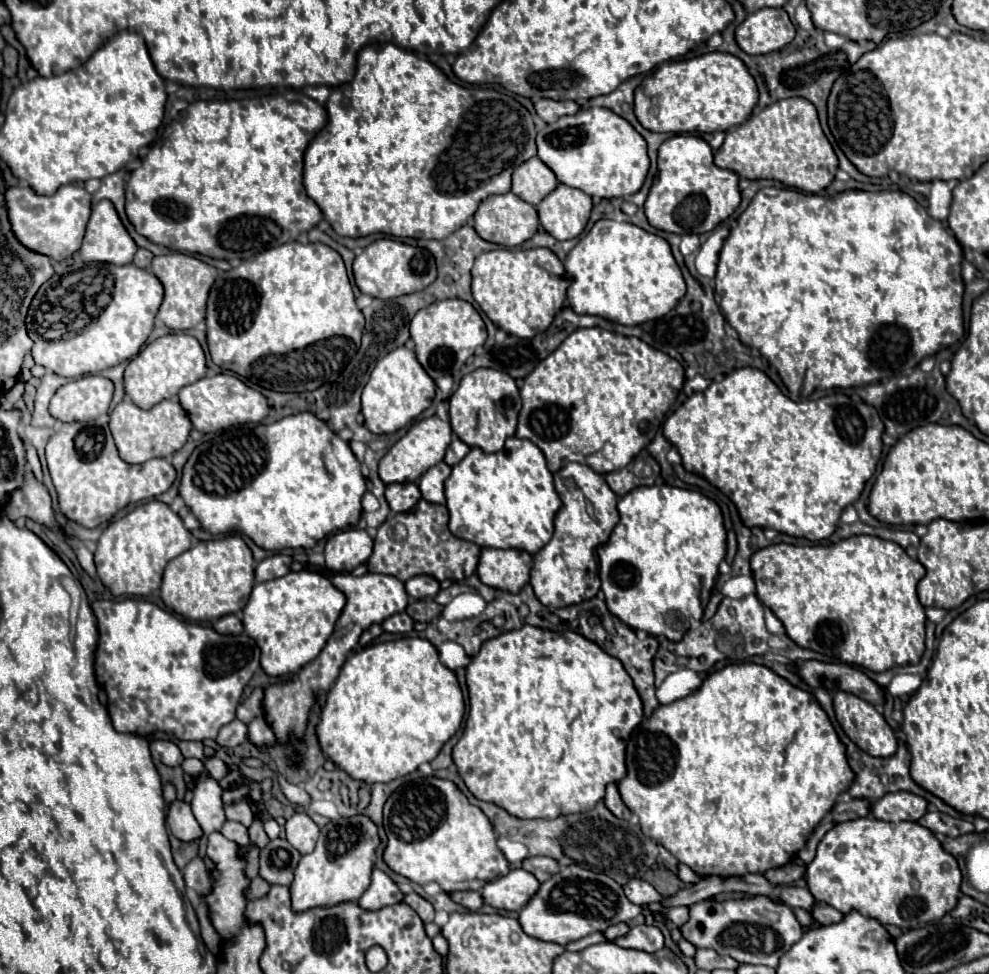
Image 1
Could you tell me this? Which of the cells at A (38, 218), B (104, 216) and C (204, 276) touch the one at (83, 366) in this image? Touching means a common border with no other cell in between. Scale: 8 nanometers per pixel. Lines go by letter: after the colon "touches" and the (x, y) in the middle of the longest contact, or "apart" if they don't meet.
A: touches (66, 259)
B: touches (118, 264)
C: touches (163, 290)

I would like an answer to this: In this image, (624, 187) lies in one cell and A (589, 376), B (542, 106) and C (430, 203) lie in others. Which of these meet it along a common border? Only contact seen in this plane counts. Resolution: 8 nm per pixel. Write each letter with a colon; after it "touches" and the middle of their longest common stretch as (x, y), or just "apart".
A: apart
B: touches (564, 115)
C: touches (536, 144)

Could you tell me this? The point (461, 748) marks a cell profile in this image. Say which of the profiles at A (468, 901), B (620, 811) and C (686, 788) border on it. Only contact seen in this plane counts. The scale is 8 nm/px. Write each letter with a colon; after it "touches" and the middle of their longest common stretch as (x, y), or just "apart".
A: apart
B: touches (605, 789)
C: touches (625, 750)

